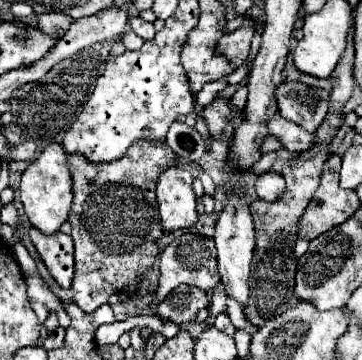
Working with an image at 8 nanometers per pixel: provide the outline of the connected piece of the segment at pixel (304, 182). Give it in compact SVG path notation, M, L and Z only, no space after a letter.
M330 112L326 120L316 130L318 144L310 150L298 154L294 160L286 160L282 174L286 174L286 192L274 200L264 202L256 200L250 204L254 224L256 224L256 250L252 258L252 272L250 272L250 300L244 308L244 316L250 324L262 326L282 310L288 310L294 302L294 276L296 276L296 258L292 254L292 248L298 240L298 218L306 210L306 204L310 202L310 196L316 192L320 184L320 172L328 160L328 144L336 136L338 126L342 124L342 114Z

